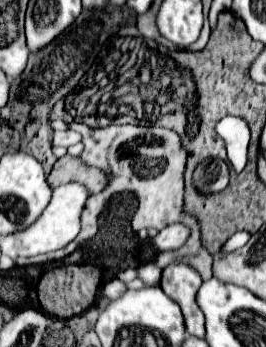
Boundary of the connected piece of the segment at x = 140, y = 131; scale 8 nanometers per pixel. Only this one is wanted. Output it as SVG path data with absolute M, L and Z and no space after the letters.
M71 121L69 129L81 133L81 161L89 167L97 167L105 171L109 183L105 191L91 195L87 199L85 211L81 213L83 237L93 237L97 233L97 219L103 215L103 211L109 205L109 199L115 193L131 191L139 207L133 215L133 229L141 227L153 227L157 229L157 223L185 223L191 219L183 211L183 171L187 161L187 151L181 147L181 139L171 129L161 127L137 127L137 125L109 125L105 129L91 129L85 123Z

